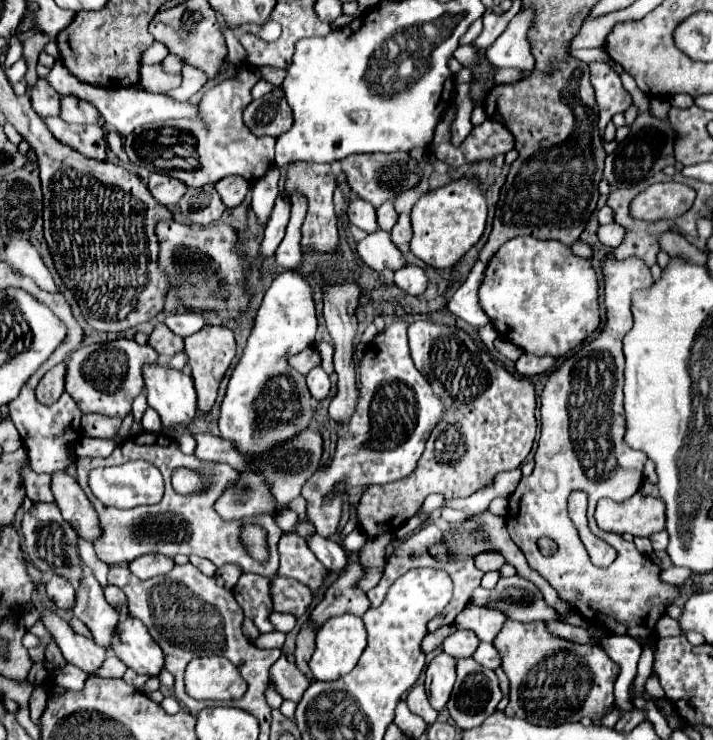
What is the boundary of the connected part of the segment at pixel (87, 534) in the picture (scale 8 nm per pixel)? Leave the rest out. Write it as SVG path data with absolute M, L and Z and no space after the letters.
M68 473L66 475L54 475L52 477L52 491L56 497L56 505L62 511L62 517L74 527L74 531L86 539L88 543L94 543L102 537L98 513L94 511L92 503Z

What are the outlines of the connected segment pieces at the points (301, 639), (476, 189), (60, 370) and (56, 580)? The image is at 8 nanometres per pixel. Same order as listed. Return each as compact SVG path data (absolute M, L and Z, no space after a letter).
M304 623L302 629L300 629L300 633L298 633L296 653L294 653L294 657L296 657L296 667L298 667L306 677L310 677L310 679L314 679L314 677L310 675L310 667L308 667L308 661L310 661L310 657L312 657L312 653L314 653L314 637L316 637L316 631L314 631L312 627L308 627L308 623Z
M476 177L454 179L444 187L424 193L412 207L413 236L409 244L410 249L416 257L436 269L452 267L482 237L486 227L486 215L488 205L480 189L480 181Z
M58 363L42 377L36 389L36 397L40 403L50 405L60 399L60 395L64 393L64 375L66 375L66 363Z
M52 575L48 581L46 581L46 591L48 591L48 599L58 607L58 609L72 609L74 607L74 601L76 601L76 593L72 589L72 585L58 577L58 575Z

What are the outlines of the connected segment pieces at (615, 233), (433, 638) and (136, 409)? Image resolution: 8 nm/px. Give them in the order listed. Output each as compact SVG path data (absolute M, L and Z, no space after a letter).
M612 223L612 225L600 225L600 229L598 229L598 239L606 247L618 247L622 243L624 235L626 235L626 229L622 225L616 225L616 223Z
M454 624L444 625L437 629L435 632L428 633L424 637L421 648L427 654L428 652L440 647L446 637L453 634L457 630Z
M140 393L136 399L134 399L134 407L132 407L132 415L134 415L134 421L140 425L140 421L142 421L142 415L144 415L144 411L146 411L146 397Z

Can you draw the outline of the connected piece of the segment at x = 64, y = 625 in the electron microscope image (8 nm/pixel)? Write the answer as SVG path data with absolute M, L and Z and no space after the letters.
M44 611L42 621L50 635L56 639L58 647L62 649L66 661L82 669L88 677L94 677L94 673L102 667L106 659L106 651L102 651L102 647L98 647L92 639L74 633L68 621L58 617L54 611Z

